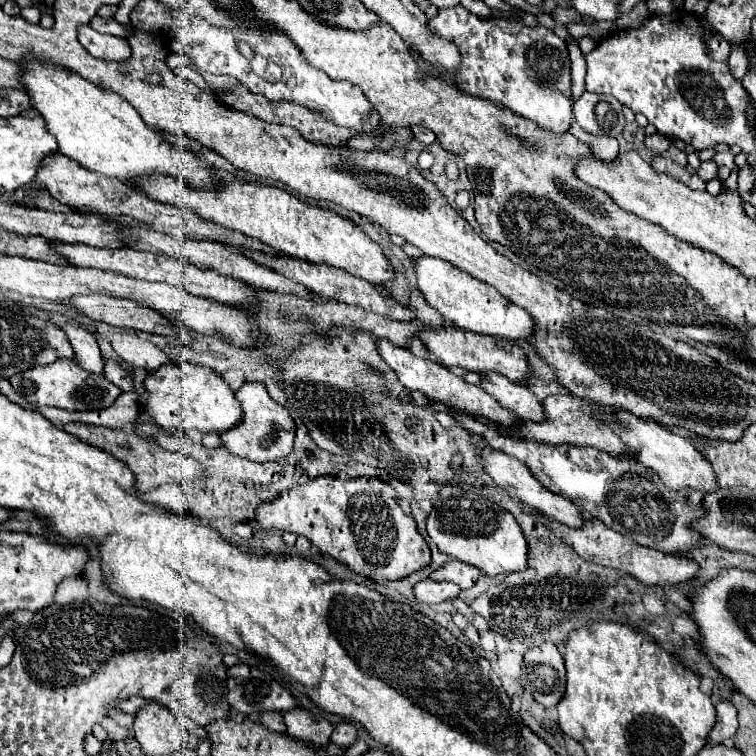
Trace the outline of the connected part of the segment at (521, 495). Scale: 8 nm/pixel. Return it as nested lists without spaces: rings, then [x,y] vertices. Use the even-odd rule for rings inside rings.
[[[492,449],[488,455],[480,453],[480,465],[482,465],[484,473],[488,473],[496,481],[498,487],[508,491],[508,495],[514,501],[524,501],[528,507],[540,511],[542,515],[546,515],[546,517],[550,517],[550,519],[554,519],[558,523],[564,523],[564,525],[570,525],[570,527],[580,527],[582,525],[584,515],[574,507],[574,503],[560,497],[560,495],[556,495],[556,493],[552,493],[544,485],[540,485],[540,481],[536,481],[536,477],[532,477],[532,473],[526,469],[526,465],[522,461],[516,461],[514,457],[510,457],[504,451]]]

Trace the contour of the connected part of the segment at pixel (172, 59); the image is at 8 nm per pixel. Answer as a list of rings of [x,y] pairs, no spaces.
[[[170,53],[168,59],[166,59],[166,65],[170,69],[176,69],[176,67],[192,67],[190,59],[184,53]]]

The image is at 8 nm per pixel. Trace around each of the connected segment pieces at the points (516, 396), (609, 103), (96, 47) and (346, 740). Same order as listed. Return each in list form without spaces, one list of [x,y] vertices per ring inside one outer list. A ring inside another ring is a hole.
[[[480,373],[480,377],[484,377],[480,387],[490,393],[504,409],[514,411],[520,419],[526,421],[544,421],[542,401],[538,401],[524,385],[512,383],[500,373]]]
[[[588,91],[574,101],[574,119],[586,133],[608,137],[618,137],[626,125],[622,105],[614,97]]]
[[[82,25],[78,28],[78,41],[80,45],[98,59],[108,61],[126,61],[130,59],[130,45],[122,37],[114,35],[102,35],[94,31],[90,25]]]
[[[338,723],[338,725],[334,725],[330,741],[338,747],[348,747],[356,741],[356,729],[350,723]]]

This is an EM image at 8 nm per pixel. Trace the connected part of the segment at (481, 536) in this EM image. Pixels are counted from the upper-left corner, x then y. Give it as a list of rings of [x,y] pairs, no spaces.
[[[452,485],[442,487],[426,519],[426,531],[438,549],[450,559],[460,559],[472,567],[478,567],[486,575],[526,569],[528,547],[516,519],[496,503],[470,489]]]

